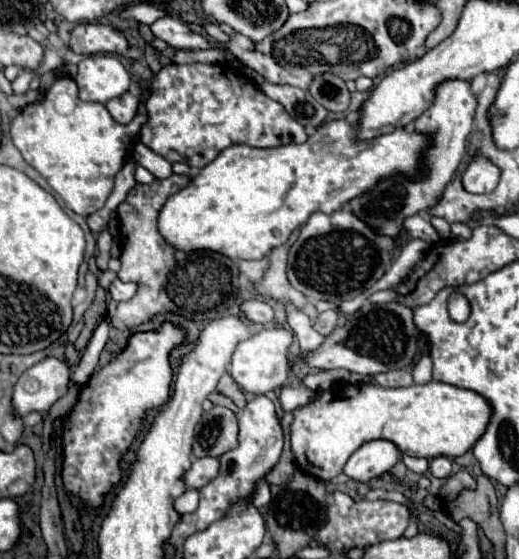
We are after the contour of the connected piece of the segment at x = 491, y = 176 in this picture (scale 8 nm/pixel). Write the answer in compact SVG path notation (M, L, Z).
M473 158L473 162L463 174L463 186L473 194L491 192L495 190L497 182L499 182L499 170L485 158Z

